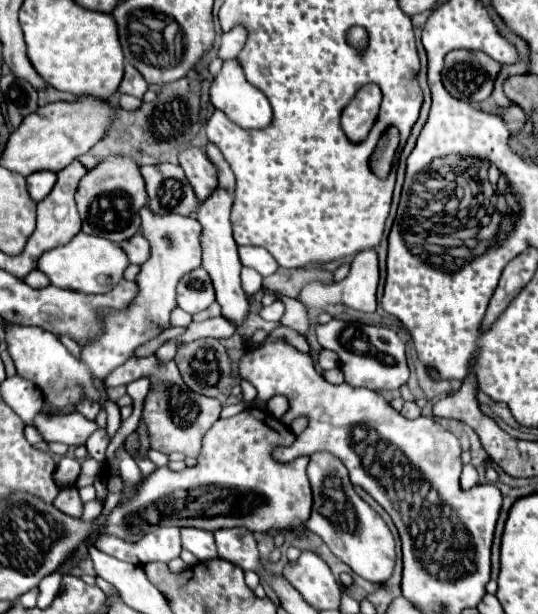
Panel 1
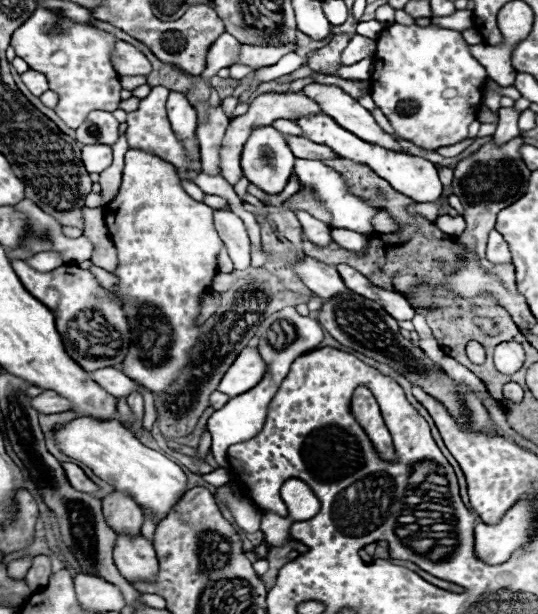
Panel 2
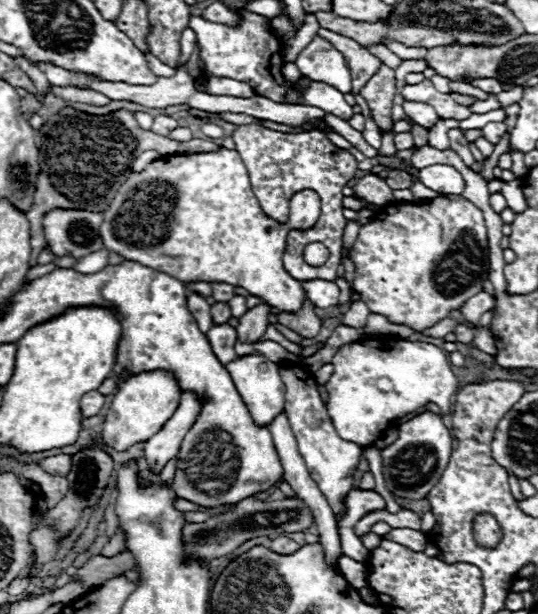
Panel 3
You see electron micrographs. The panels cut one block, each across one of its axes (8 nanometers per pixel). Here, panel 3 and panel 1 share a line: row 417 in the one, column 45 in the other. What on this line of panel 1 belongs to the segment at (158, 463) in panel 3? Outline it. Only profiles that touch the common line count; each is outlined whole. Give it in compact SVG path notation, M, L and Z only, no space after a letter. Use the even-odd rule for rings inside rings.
M36 172L32 174L28 180L28 192L32 196L34 202L40 202L44 196L50 194L50 190L56 184L56 174L48 174L48 172Z

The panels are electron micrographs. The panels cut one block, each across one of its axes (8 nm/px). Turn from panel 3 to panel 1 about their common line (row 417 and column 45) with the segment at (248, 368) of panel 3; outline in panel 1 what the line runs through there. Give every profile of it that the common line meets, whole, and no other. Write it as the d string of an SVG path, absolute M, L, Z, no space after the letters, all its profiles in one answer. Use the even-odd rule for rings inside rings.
M82 232L74 236L68 244L44 252L36 262L36 270L44 272L52 286L86 294L102 294L112 290L122 280L122 272L126 266L128 258L116 242L110 242L100 236L88 236Z

